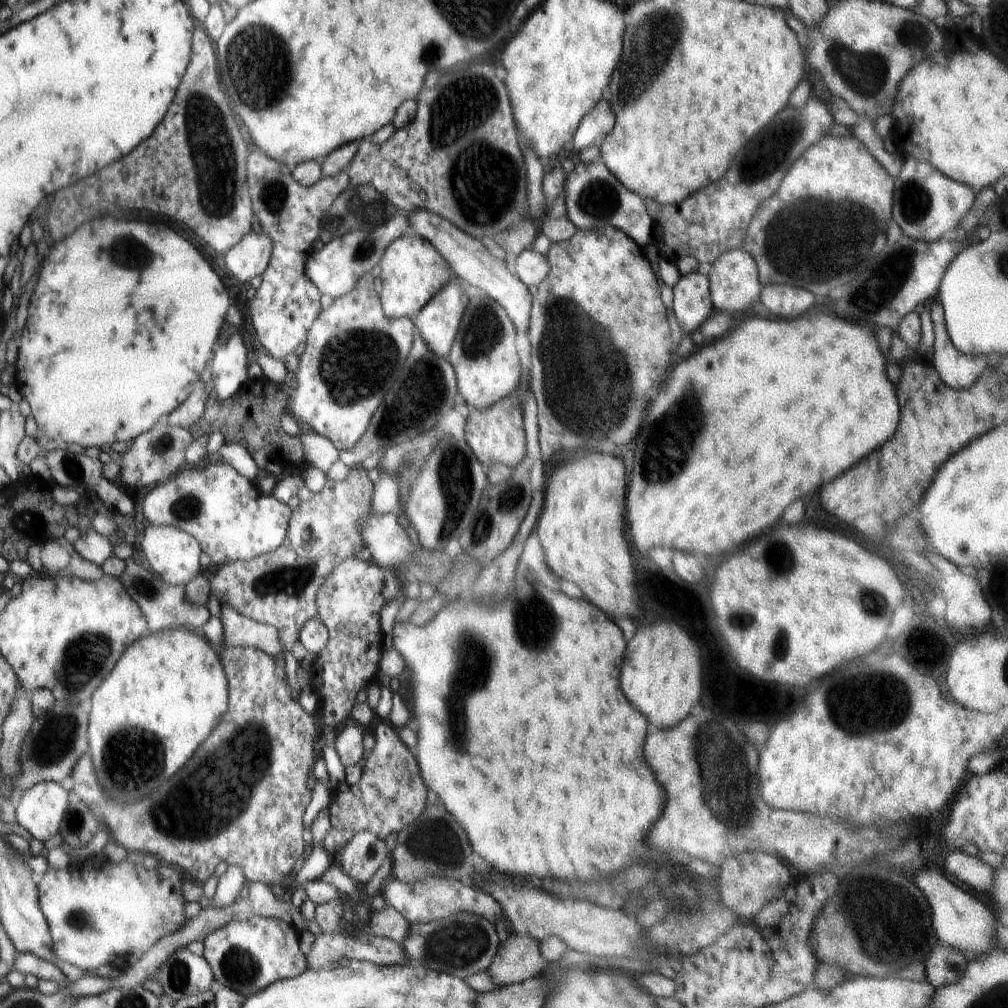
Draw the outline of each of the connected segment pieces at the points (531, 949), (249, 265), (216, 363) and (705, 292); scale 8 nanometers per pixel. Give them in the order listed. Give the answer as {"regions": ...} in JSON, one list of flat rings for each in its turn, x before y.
{"regions":[[[508,934,506,943,500,945,487,971,501,987,542,976,551,964,543,957,535,938]],[[263,232,256,234,248,233,240,242,233,246,225,254,225,266,232,276,235,276,240,282,248,283,254,276,262,276,262,273,268,268,272,256,272,241]],[[240,332,233,334,226,344,219,345,214,351,210,370,216,384,216,394,222,400,234,396,247,381,250,362,248,346]],[[698,270,681,275,673,286,672,308,686,334,700,328,715,311,707,274]]]}

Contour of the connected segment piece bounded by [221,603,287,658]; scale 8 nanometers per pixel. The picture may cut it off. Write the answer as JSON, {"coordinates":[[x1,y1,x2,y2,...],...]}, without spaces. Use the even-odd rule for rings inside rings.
{"coordinates":[[228,603,221,604,221,622,224,648,256,647,272,658,286,654,287,650,274,626,252,620,236,612]]}

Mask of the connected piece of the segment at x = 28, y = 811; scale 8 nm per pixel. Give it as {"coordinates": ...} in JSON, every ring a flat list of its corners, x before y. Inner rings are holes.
{"coordinates":[[60,783,32,785,15,803,16,820,32,837,44,843,61,829,70,799,71,793]]}

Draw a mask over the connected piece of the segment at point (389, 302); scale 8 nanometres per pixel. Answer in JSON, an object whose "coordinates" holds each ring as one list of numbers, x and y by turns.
{"coordinates":[[413,233,402,235,392,242,384,251,379,266,382,268,377,281,381,289,381,307,383,313,393,319,406,317,413,320,423,306,457,276,449,262,428,240]]}

